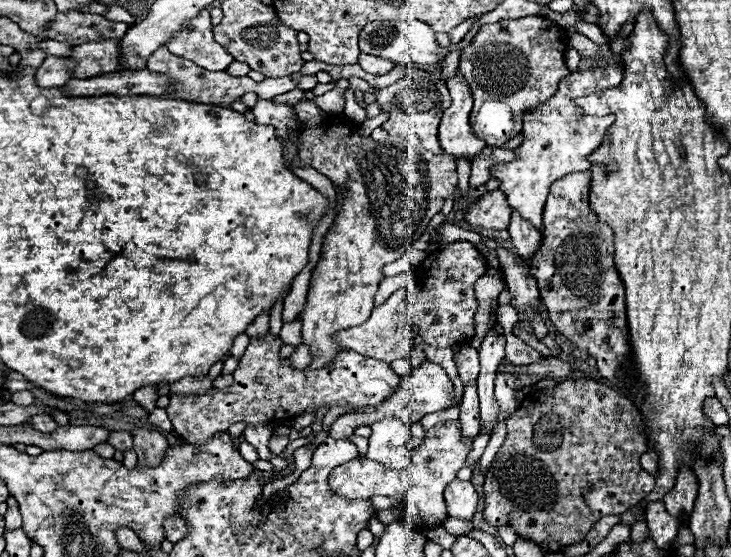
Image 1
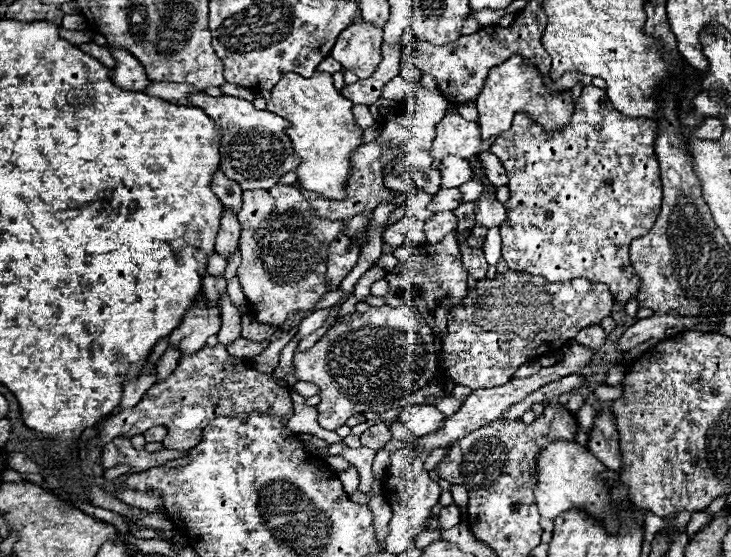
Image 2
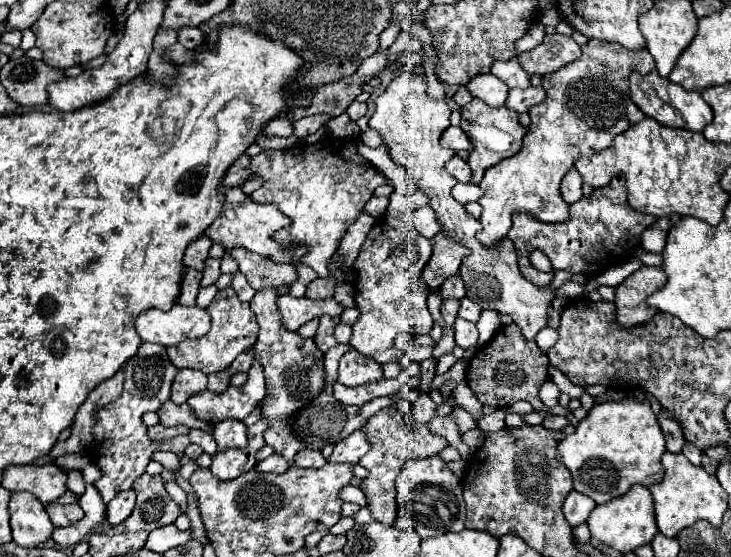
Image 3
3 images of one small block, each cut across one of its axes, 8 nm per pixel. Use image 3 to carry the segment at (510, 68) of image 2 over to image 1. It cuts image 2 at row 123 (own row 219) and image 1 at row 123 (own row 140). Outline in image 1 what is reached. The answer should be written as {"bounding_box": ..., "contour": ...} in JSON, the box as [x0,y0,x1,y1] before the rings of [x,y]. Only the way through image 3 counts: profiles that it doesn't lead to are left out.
{"bounding_box":[490,34,622,228],"contour":[[[572,34],[570,46],[580,52],[584,58],[598,58],[604,60],[606,68],[588,68],[582,72],[568,74],[560,86],[556,96],[546,100],[544,104],[538,104],[534,110],[526,112],[524,116],[524,140],[514,150],[516,160],[506,164],[496,164],[490,168],[490,174],[500,180],[500,190],[506,194],[508,204],[512,210],[518,210],[524,220],[532,222],[534,228],[542,228],[542,212],[546,204],[546,196],[550,192],[550,184],[570,172],[584,172],[590,170],[588,156],[598,148],[602,142],[606,130],[614,124],[614,114],[598,118],[598,124],[580,124],[584,118],[582,108],[574,102],[576,98],[588,96],[592,92],[614,88],[622,80],[622,68],[618,66],[616,54],[610,50],[610,44],[594,44],[584,34]]]}

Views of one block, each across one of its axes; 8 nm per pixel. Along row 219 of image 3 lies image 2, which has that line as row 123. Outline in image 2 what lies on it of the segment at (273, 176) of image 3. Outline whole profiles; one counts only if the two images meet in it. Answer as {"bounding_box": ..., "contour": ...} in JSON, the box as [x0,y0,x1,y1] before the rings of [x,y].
{"bounding_box":[266,72,362,200],"contour":[[[314,72],[312,78],[284,76],[284,80],[272,88],[266,110],[292,124],[292,128],[284,132],[292,140],[294,156],[300,158],[294,170],[300,186],[326,200],[344,200],[350,176],[350,156],[362,144],[362,130],[354,122],[350,100],[334,88],[332,76],[326,72]]]}

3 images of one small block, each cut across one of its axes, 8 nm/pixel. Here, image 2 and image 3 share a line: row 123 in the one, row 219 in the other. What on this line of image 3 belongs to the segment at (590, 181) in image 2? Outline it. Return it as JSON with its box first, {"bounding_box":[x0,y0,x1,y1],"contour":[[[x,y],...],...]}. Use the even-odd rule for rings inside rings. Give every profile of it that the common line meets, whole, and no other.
{"bounding_box":[508,178,656,284],"contour":[[[614,178],[606,188],[596,188],[590,198],[582,198],[570,206],[570,220],[562,224],[544,224],[540,220],[534,220],[528,212],[520,212],[512,216],[512,228],[508,232],[508,238],[514,242],[518,252],[518,264],[522,268],[522,274],[534,284],[550,284],[554,278],[554,270],[570,270],[574,274],[586,274],[586,276],[598,276],[610,266],[616,266],[620,262],[626,262],[636,254],[640,246],[640,234],[644,228],[648,228],[652,222],[656,222],[652,216],[644,216],[640,212],[634,212],[630,206],[626,206],[626,188],[622,180]],[[628,232],[628,244],[618,244],[624,234]],[[532,250],[542,250],[550,262],[552,272],[544,274],[538,272],[530,260],[528,254]]]}

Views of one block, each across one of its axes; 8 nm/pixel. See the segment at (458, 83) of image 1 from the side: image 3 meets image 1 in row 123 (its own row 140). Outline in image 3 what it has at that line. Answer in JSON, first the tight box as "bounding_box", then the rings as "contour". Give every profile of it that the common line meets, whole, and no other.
{"bounding_box":[440,126,472,152],"contour":[[[448,126],[448,128],[444,130],[444,134],[442,134],[440,144],[442,144],[444,148],[452,148],[454,152],[458,152],[458,150],[470,150],[470,148],[472,148],[468,136],[462,132],[460,126]]]}

